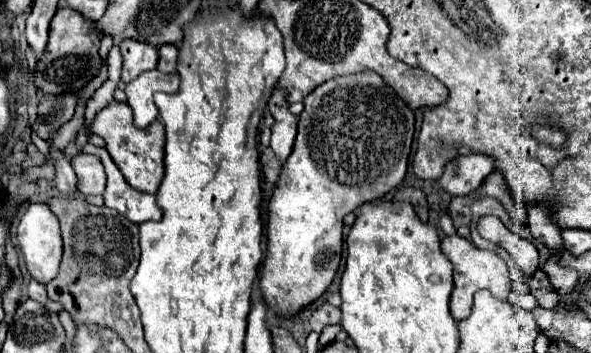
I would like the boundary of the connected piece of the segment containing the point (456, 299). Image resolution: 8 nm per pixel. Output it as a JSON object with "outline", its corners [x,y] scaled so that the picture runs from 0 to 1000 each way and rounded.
{"outline":[[[763,666],[763,671],[750,671],[746,683],[746,711],[750,722],[766,745],[766,830],[760,847],[760,875],[770,909],[780,909],[787,898],[794,898],[797,887],[797,864],[800,864],[800,830],[810,819],[827,819],[834,841],[854,853],[865,830],[865,790],[861,790],[861,762],[858,745],[838,722],[834,711],[817,711],[800,700],[790,677],[777,671],[777,666]]]}

